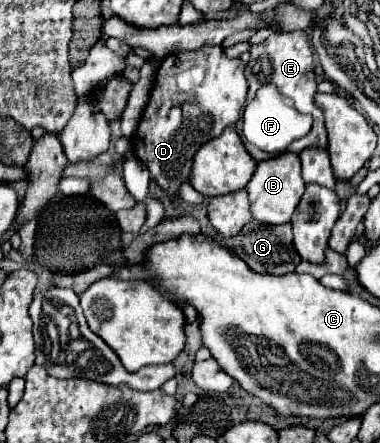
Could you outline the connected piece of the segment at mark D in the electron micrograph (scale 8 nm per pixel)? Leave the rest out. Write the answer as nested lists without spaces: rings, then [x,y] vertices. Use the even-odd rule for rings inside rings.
[[[204,45],[188,55],[162,59],[150,101],[132,137],[138,159],[162,189],[178,195],[180,183],[188,181],[196,149],[240,119],[240,109],[246,105],[246,89],[242,59],[226,57],[220,45]]]

